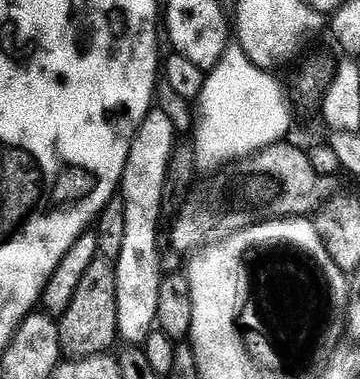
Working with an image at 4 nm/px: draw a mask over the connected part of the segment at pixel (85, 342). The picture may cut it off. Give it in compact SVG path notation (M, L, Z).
M98 253L90 261L90 269L78 281L78 289L70 301L70 309L59 316L60 346L68 357L85 359L90 355L111 352L118 343L118 303L116 302L116 255Z

